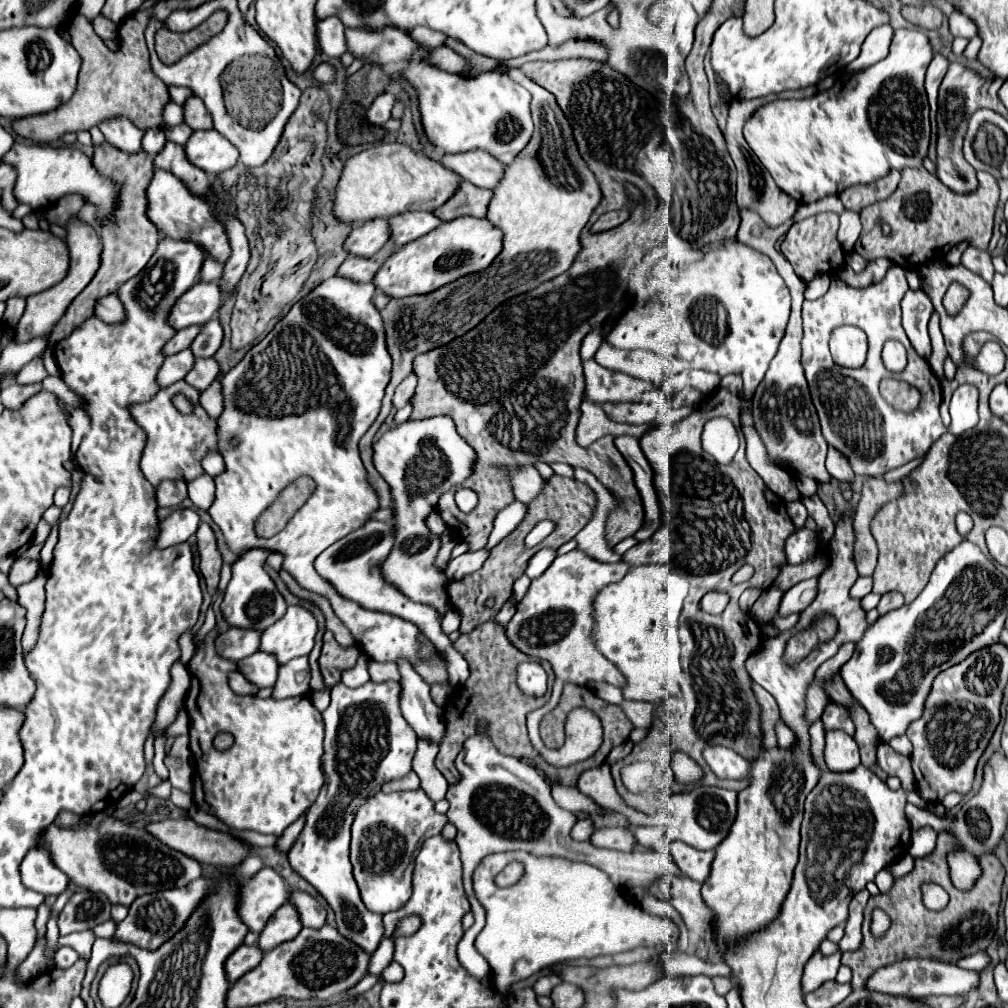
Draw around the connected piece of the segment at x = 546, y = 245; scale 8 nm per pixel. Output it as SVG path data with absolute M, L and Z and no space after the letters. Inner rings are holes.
M508 68L508 76L532 92L532 120L536 122L536 132L532 144L528 144L528 148L524 148L524 152L520 152L520 156L508 166L508 172L496 186L494 198L488 206L486 218L492 224L498 224L504 232L504 252L500 254L500 260L484 272L464 276L430 294L392 300L382 310L388 352L392 356L392 378L382 400L382 410L374 422L376 426L380 426L390 414L394 390L412 372L412 360L418 354L448 344L472 330L494 310L494 306L566 272L582 252L582 230L588 228L592 212L602 202L600 184L578 154L570 122L560 110L554 94L530 80L520 68ZM546 134L556 134L560 142L560 168L550 170L540 162L538 152Z

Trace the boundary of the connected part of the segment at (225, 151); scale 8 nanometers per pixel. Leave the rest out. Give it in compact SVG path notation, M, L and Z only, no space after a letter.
M198 130L186 144L188 160L208 176L226 172L238 164L240 152L234 144L216 130Z

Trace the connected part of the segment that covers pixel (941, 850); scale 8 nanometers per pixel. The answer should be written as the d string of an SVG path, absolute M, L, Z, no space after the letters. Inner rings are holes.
M942 832L938 836L934 852L930 852L924 858L916 858L916 868L908 876L898 878L890 892L872 896L868 900L868 906L864 910L862 948L856 952L842 952L842 964L850 966L854 976L872 976L878 968L890 966L892 962L904 960L904 958L928 958L928 960L952 964L970 954L986 952L986 948L990 946L990 942L996 934L996 928L998 928L998 908L1000 908L1000 900L1002 900L1000 890L1002 890L1002 880L1004 880L1006 872L994 854L982 856L980 864L982 864L984 872L982 872L980 880L976 882L976 886L970 892L960 892L948 880L946 854L950 850L952 850L952 836ZM922 882L934 882L934 884L944 886L944 890L950 894L950 902L944 910L928 912L924 908L922 894L920 894ZM874 908L880 908L890 916L890 928L880 938L872 936L872 932L870 932Z

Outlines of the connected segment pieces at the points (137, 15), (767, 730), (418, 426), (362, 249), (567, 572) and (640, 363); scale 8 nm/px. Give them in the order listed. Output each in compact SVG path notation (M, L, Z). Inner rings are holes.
M156 2L152 6L132 12L122 24L120 24L120 48L118 52L110 52L104 42L94 32L90 20L82 14L76 14L76 20L70 24L70 38L76 52L82 56L82 68L78 76L78 88L72 100L68 104L62 104L60 108L46 112L44 116L28 116L28 120L14 120L16 134L38 142L38 144L50 144L52 140L60 140L68 132L80 132L90 130L104 120L110 118L128 118L136 128L146 132L148 128L162 128L164 126L164 106L172 102L168 86L154 76L148 52L144 44L144 30L152 18L160 20L156 14Z
M754 684L754 692L756 698L760 700L762 706L762 728L764 728L764 746L766 748L776 748L778 738L776 738L776 724L782 720L780 716L780 708L776 704L776 700L758 684Z
M448 416L408 420L390 428L374 444L374 466L390 484L396 512L396 548L384 562L384 576L388 576L388 580L392 580L392 584L396 584L404 594L408 594L408 598L422 604L432 604L442 616L448 610L444 588L450 580L434 564L440 550L440 540L432 540L424 518L436 508L438 498L446 490L460 486L466 478L470 478L468 472L472 472L474 464L474 448L458 436L456 424Z
M384 218L356 224L344 242L344 248L352 256L374 256L390 240L390 224Z
M578 548L570 550L564 556L556 556L548 570L536 580L532 580L528 594L516 608L514 618L510 620L510 624L506 624L508 638L524 654L548 660L560 680L580 684L586 684L588 680L602 680L624 686L624 674L596 648L594 600L604 586L620 582L628 572L630 566L622 560L614 564L598 562Z
M604 340L594 360L608 370L624 372L624 374L630 374L634 378L648 380L654 384L660 384L666 380L666 368L648 350L618 350L610 342Z

